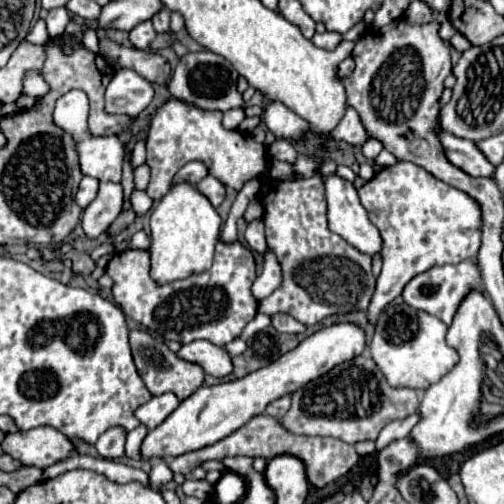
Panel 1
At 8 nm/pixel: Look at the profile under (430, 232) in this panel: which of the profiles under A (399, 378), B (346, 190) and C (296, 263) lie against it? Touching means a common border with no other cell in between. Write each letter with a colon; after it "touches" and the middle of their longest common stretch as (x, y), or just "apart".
A: touches (383, 310)
B: touches (369, 219)
C: touches (372, 295)

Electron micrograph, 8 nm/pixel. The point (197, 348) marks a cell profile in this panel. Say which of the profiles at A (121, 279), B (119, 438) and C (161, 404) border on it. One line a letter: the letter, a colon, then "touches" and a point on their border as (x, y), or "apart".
A: touches (204, 339)
B: apart
C: apart

